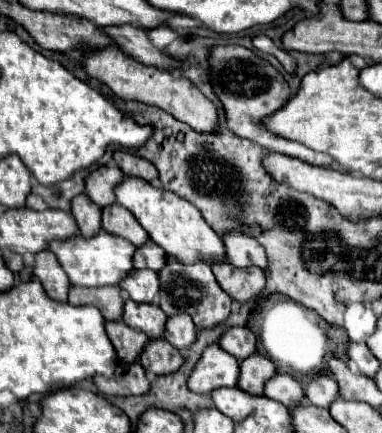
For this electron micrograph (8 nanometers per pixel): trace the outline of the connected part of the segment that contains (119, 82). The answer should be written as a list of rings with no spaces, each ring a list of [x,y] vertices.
[[[114,47],[102,49],[100,53],[86,51],[84,65],[86,65],[88,75],[106,83],[118,97],[122,97],[126,101],[132,99],[132,101],[160,107],[162,111],[170,113],[178,121],[190,125],[194,131],[218,133],[218,109],[216,109],[216,105],[210,99],[206,99],[204,93],[196,85],[192,85],[186,77],[174,75],[174,73],[158,69],[158,67],[144,65],[144,63],[136,61],[134,57],[128,57],[124,51],[114,49]]]

